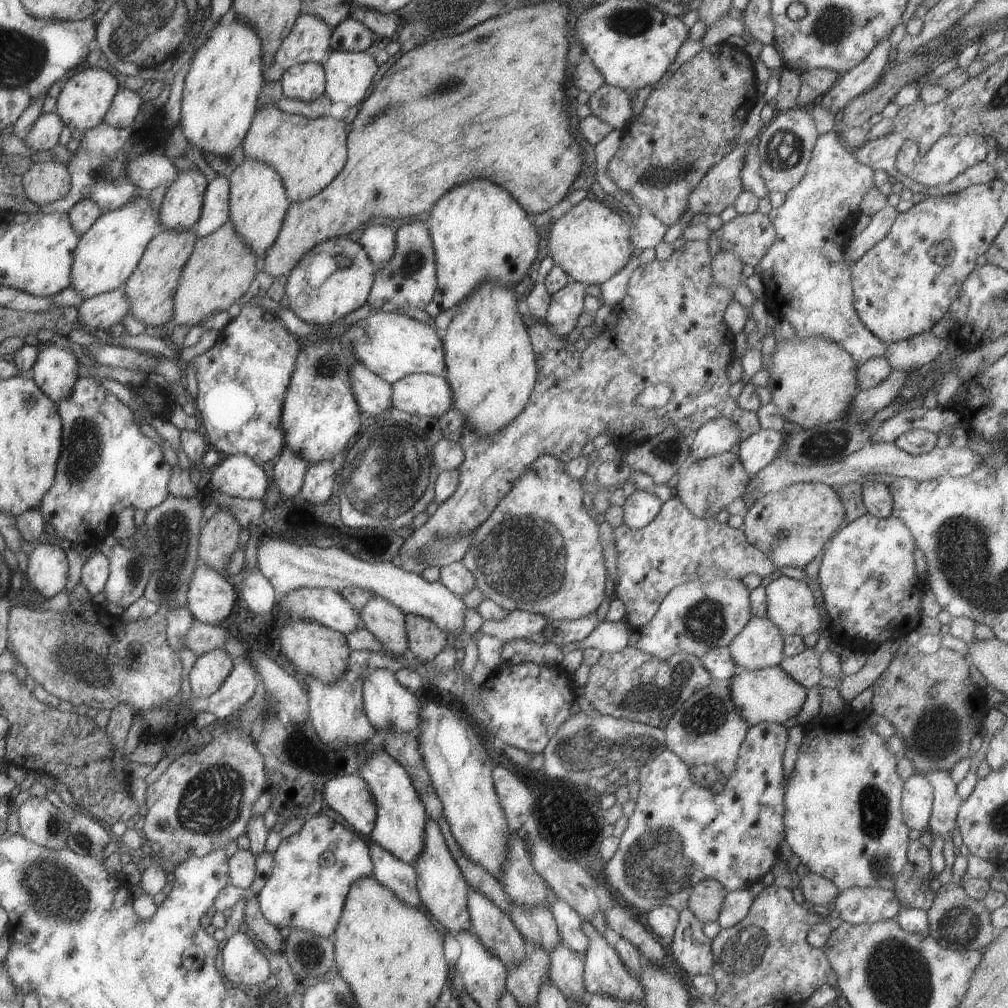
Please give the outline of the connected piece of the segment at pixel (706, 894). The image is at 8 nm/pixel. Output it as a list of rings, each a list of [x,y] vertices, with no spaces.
[[[703,879],[689,891],[687,906],[701,924],[713,922],[719,918],[725,894],[727,890],[716,880]]]

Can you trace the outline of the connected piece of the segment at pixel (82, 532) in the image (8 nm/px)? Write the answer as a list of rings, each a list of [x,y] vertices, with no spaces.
[[[77,377],[71,394],[56,404],[61,420],[61,448],[55,466],[51,488],[43,494],[38,510],[44,523],[55,530],[57,536],[72,546],[91,547],[94,550],[102,541],[110,541],[116,518],[123,508],[147,511],[161,504],[169,495],[170,466],[161,454],[160,446],[139,431],[132,412],[111,391],[103,388],[99,379]]]

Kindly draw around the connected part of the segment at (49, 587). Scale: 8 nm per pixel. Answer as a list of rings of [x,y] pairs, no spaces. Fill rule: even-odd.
[[[40,543],[28,555],[27,578],[42,599],[49,599],[63,591],[67,579],[65,551],[48,543]]]

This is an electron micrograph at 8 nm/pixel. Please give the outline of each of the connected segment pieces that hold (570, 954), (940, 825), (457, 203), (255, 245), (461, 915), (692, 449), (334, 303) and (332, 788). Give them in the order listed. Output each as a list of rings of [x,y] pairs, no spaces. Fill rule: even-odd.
[[[563,943],[559,944],[548,954],[549,958],[549,980],[551,984],[561,991],[561,994],[572,1005],[575,1002],[587,1004],[591,998],[591,993],[585,990],[583,982],[584,960],[579,958],[577,952],[565,948]]]
[[[942,770],[927,772],[924,776],[932,788],[932,808],[928,820],[929,832],[931,832],[931,835],[937,834],[942,840],[951,839],[956,827],[957,811],[962,802],[959,794],[957,794],[955,782],[951,780],[950,772]]]
[[[487,180],[469,182],[467,188],[457,186],[447,190],[428,210],[426,222],[433,246],[437,288],[424,310],[433,319],[439,312],[456,307],[485,280],[507,288],[520,288],[521,280],[537,256],[538,238],[531,217],[506,190]]]
[[[244,158],[241,165],[236,166],[229,174],[228,183],[229,222],[237,232],[239,240],[255,254],[255,258],[265,258],[265,252],[271,248],[271,244],[279,234],[281,222],[290,203],[283,182],[271,166],[251,158]]]
[[[428,818],[423,834],[425,836],[425,848],[417,856],[415,864],[412,864],[415,868],[415,886],[423,910],[431,919],[437,920],[449,932],[457,934],[463,930],[468,931],[471,922],[469,922],[469,912],[467,912],[467,890],[470,886],[465,882],[465,878],[461,875],[461,871],[447,850],[437,822]]]
[[[725,417],[707,420],[695,432],[689,446],[689,460],[701,460],[735,450],[739,442],[739,430],[731,420]]]
[[[346,236],[324,240],[313,246],[309,252],[306,252],[287,274],[284,293],[287,295],[288,308],[297,318],[305,322],[311,322],[311,324],[326,327],[334,322],[337,323],[337,320],[349,314],[349,312],[357,310],[367,302],[367,296],[369,296],[374,280],[373,274],[374,265],[357,241],[347,239]],[[317,254],[321,254],[323,258],[329,258],[329,260],[333,258],[337,262],[337,268],[325,280],[319,280],[319,286],[311,284],[307,280],[309,264],[313,262],[313,258]]]
[[[358,774],[339,775],[323,785],[323,800],[353,830],[364,837],[371,834],[376,808],[367,782]]]

